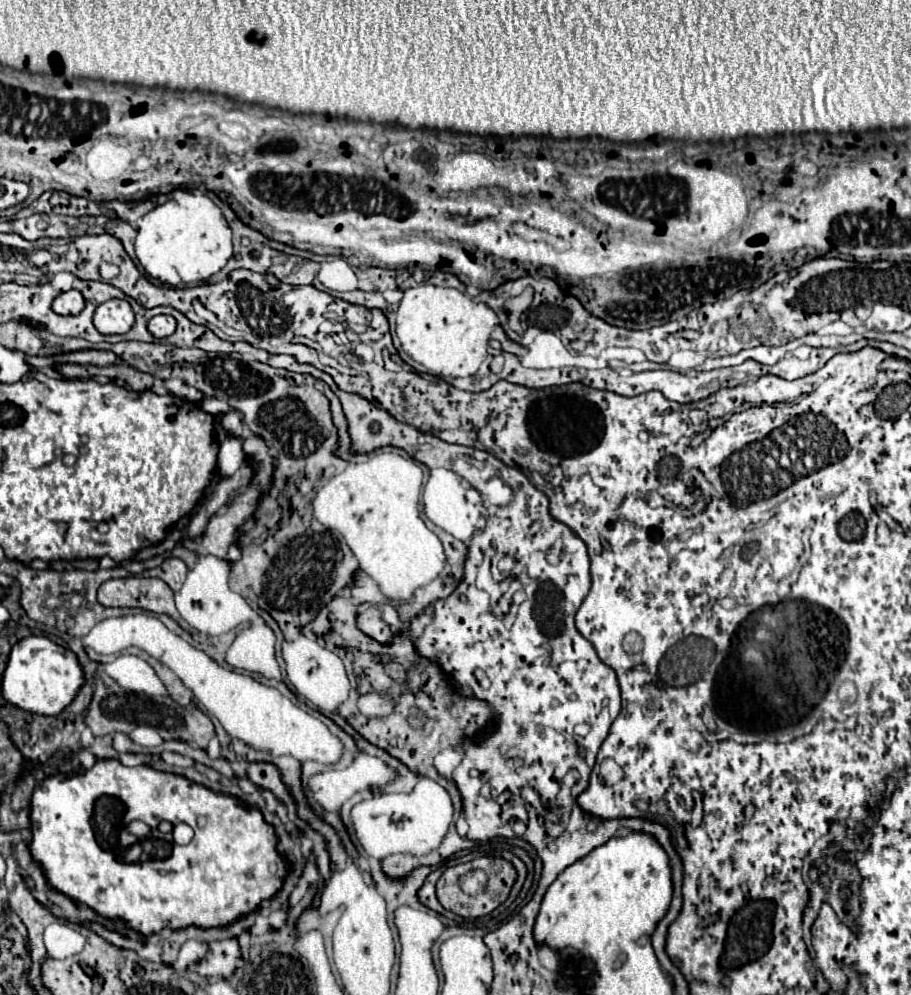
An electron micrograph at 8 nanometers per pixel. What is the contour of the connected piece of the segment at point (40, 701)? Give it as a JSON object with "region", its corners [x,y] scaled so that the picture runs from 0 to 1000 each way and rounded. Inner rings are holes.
{"region":[[[32,639],[21,643],[10,659],[5,677],[3,677],[3,699],[8,706],[47,720],[67,718],[89,693],[93,685],[93,675],[87,667],[87,661],[47,639]]]}

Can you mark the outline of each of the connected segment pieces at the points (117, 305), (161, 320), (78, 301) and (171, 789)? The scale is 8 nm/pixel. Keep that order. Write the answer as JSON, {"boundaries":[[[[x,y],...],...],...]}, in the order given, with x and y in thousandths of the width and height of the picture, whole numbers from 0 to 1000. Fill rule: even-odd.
{"boundaries":[[[[117,302],[106,308],[102,326],[111,336],[137,336],[148,324],[148,314],[139,302]]],[[[168,318],[164,322],[164,334],[170,338],[170,340],[183,340],[192,334],[194,330],[194,324],[190,318]]],[[[74,291],[67,293],[60,302],[58,302],[58,312],[63,316],[87,316],[93,308],[91,297],[87,295],[87,291]]],[[[106,764],[102,772],[87,778],[60,778],[49,782],[34,802],[34,858],[47,870],[58,892],[82,907],[91,907],[113,923],[133,923],[155,939],[170,939],[181,931],[245,933],[265,921],[276,919],[289,905],[297,905],[315,880],[313,862],[304,856],[304,840],[297,828],[280,812],[271,812],[258,800],[243,800],[203,780],[175,776],[166,770],[135,770],[131,764]],[[155,824],[170,832],[183,824],[190,830],[207,826],[214,842],[205,850],[188,848],[183,854],[146,852],[155,844],[146,842],[137,830]]]]}

